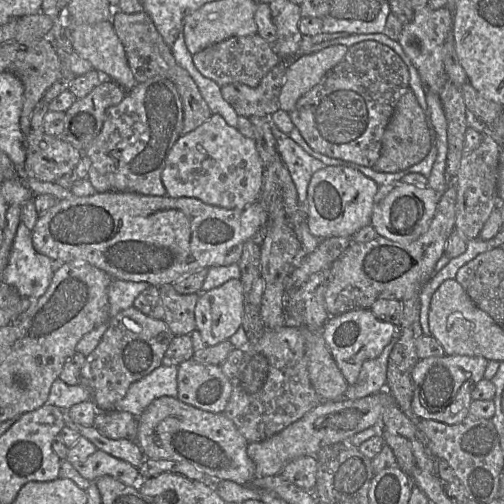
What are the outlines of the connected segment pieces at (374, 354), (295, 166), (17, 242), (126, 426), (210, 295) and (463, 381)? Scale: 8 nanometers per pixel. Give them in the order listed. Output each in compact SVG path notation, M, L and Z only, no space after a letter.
M370 309L353 310L330 317L325 323L323 338L348 385L356 383L364 362L377 358L390 343L397 327L378 320Z
M272 125L272 132L277 141L278 153L296 186L299 202L304 205L312 175L326 165L312 157L310 149L305 145L296 127L287 135Z
M21 221L11 248L9 263L4 270L1 281L15 288L22 298L35 301L47 291L54 273L62 264L64 263L54 262L48 256L35 250L32 242L32 231Z
M116 409L98 411L93 425L107 438L136 440L137 418L130 412Z
M231 279L221 286L200 293L195 307L196 330L207 346L214 346L229 338L242 326L244 315L243 286L240 279Z
M460 355L420 359L412 371L414 414L420 419L434 420L448 425L462 422L469 415L472 388L484 379L488 362L489 360L483 357Z

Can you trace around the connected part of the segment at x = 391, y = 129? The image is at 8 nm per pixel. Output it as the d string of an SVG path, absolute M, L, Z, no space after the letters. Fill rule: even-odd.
M411 89L398 101L393 115L386 126L381 155L373 167L378 172L396 173L420 163L430 152L432 138L427 125L426 115Z

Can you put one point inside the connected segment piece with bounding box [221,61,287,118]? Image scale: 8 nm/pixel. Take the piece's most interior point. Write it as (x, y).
(263, 100)

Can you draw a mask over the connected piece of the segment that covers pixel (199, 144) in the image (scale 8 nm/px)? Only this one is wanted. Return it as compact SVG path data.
M219 114L174 143L162 172L162 183L172 198L189 197L225 209L243 208L261 199L264 166L255 139L243 136Z

